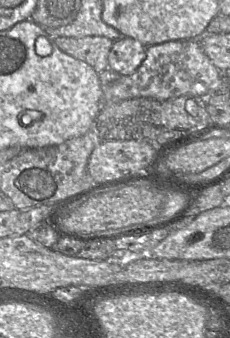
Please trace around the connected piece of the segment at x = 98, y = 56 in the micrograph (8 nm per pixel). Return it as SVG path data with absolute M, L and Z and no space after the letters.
M101 36L53 37L64 53L89 64L98 74L108 68L108 55L114 41Z

